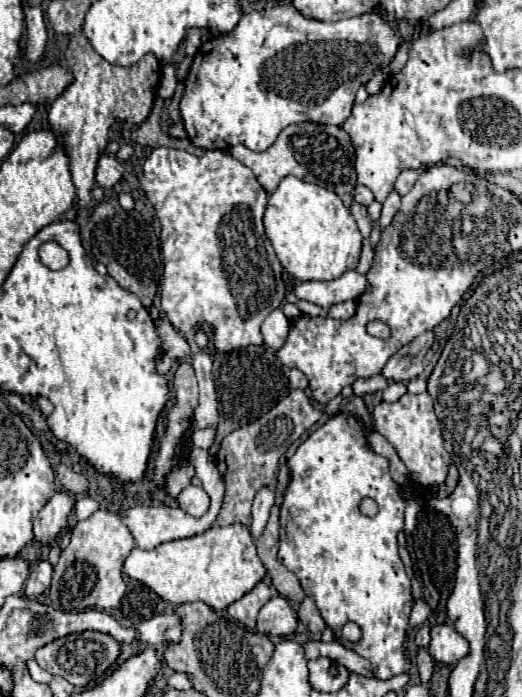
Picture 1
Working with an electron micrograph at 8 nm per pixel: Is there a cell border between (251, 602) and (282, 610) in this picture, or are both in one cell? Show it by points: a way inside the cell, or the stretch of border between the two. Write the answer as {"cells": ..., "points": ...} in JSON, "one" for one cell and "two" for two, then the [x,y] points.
{"cells":"two","points":[[256,631],[257,616],[259,615],[260,609],[262,609],[262,607],[275,594]]}

